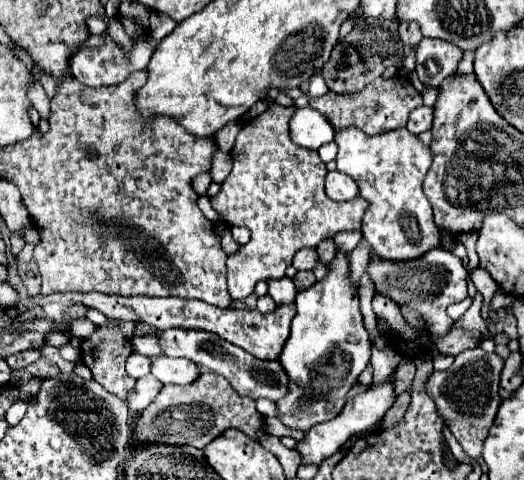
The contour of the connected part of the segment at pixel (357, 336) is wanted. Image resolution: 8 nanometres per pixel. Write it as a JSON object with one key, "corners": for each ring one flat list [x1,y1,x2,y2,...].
{"corners":[[345,250,335,252,335,258,327,264,325,278,297,294,295,306,297,314,291,324,291,336,279,356,291,384,289,394,277,406,285,426,307,432,341,412,347,392,371,360,371,342,359,312,359,296,349,278,349,254]]}

